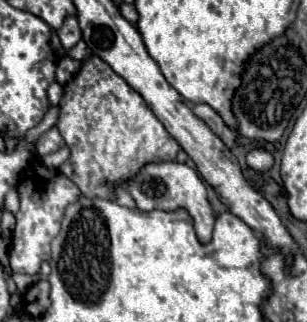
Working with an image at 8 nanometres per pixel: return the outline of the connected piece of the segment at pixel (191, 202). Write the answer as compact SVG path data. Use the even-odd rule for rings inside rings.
M179 162L147 164L133 180L129 180L125 184L125 190L133 196L133 200L137 202L137 208L145 210L145 212L151 212L151 210L167 210L167 212L171 210L173 212L173 210L185 208L189 212L189 216L193 218L193 226L195 226L195 232L197 232L197 238L201 240L201 244L207 244L211 240L215 212L209 202L203 180L187 164L179 164Z

